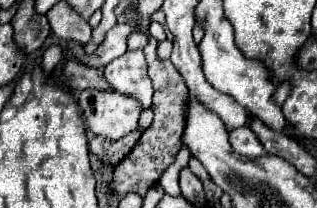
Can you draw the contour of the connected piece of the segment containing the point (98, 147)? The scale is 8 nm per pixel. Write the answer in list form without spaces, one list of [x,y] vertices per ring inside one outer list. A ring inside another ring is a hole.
[[[134,129],[132,133],[124,135],[118,141],[106,141],[104,137],[94,137],[90,141],[90,151],[96,153],[98,157],[102,157],[108,163],[118,163],[122,157],[126,157],[132,151],[132,147],[140,139],[140,135],[142,135],[142,131]]]

